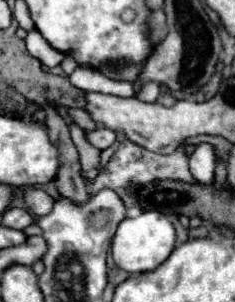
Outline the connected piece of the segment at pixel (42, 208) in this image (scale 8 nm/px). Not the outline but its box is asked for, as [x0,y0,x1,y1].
[25,188,55,216]

